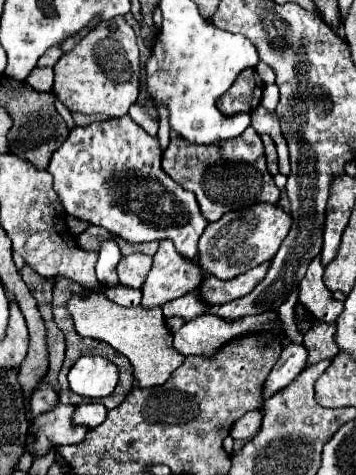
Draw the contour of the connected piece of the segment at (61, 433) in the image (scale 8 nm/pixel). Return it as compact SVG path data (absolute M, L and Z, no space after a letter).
M59 403L53 413L37 415L31 421L29 427L29 441L31 441L31 453L35 457L47 455L53 447L59 445L75 445L77 441L83 441L87 427L73 427L71 405Z

